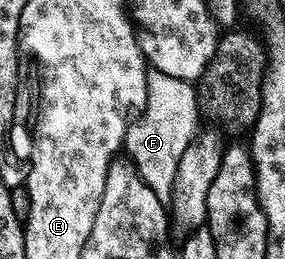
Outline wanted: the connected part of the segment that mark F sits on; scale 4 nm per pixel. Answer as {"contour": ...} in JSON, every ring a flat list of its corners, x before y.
{"contour":[[149,69,146,76,146,108,129,125,128,131,124,133,123,153,127,161,132,164,136,175,158,196,158,200,167,203,172,196,174,178,178,172,178,160,182,160,182,152,186,152,186,144,190,144,192,137,196,135,201,125,202,107,198,97,198,90,195,85,186,80,178,80,178,76,166,76,166,72]]}

